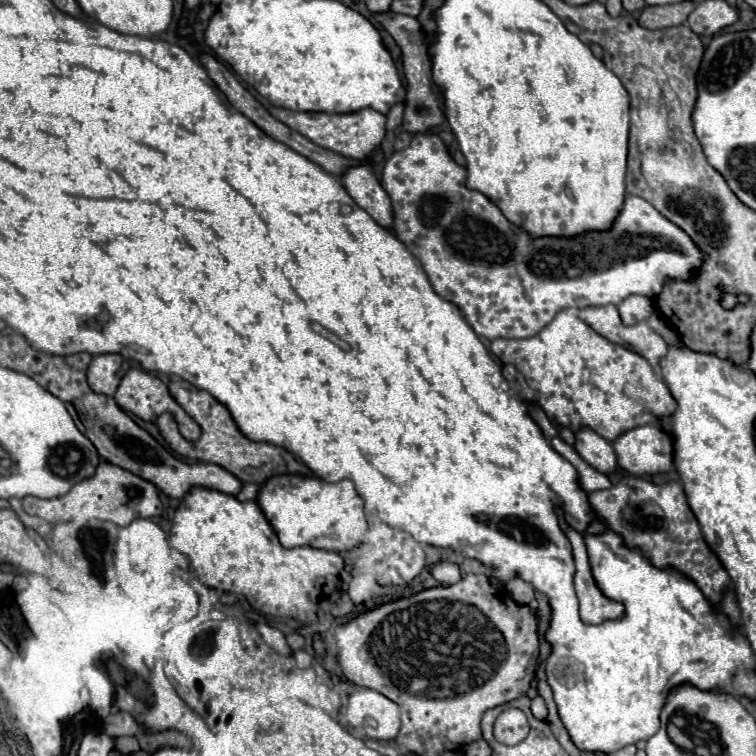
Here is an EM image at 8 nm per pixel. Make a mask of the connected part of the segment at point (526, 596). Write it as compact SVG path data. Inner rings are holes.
M518 578L510 580L510 582L506 584L506 590L508 590L508 594L512 596L512 600L514 600L516 604L530 604L530 602L534 600L534 590L532 590L526 582L522 582L522 580L518 580Z

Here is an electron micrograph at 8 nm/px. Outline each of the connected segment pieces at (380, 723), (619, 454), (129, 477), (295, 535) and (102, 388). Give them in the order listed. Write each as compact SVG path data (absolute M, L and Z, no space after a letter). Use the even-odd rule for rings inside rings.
M360 688L348 700L346 722L352 728L364 728L368 738L394 740L400 730L400 710L398 704L388 700L384 694L370 688ZM366 718L372 718L376 728L364 726Z
M646 424L620 434L612 448L618 466L634 476L666 472L672 468L672 440L658 424Z
M98 462L94 476L88 480L78 482L68 494L42 500L42 498L22 498L22 506L28 514L38 516L50 524L58 524L64 520L80 520L80 518L100 518L110 520L118 526L128 526L134 518L152 518L158 516L162 510L158 490L154 484L138 478L136 474L122 470L120 466L114 466L110 462Z
M300 474L272 476L262 484L256 500L284 548L312 546L342 552L358 546L362 536L368 532L366 516L362 510L364 502L356 494L356 488L350 480L332 484Z
M100 354L94 356L88 366L88 384L94 392L112 396L126 374L128 364L120 354Z

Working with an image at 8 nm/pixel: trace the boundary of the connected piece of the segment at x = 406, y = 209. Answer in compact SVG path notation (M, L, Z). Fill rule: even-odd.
M416 134L408 148L394 152L384 166L382 188L392 200L394 234L420 260L436 294L456 304L466 316L468 324L474 328L474 332L488 340L536 336L536 332L540 332L546 324L552 322L558 310L568 306L584 308L620 304L632 294L640 294L654 300L662 292L666 282L686 282L696 278L704 262L702 250L696 248L696 242L680 226L660 216L660 212L656 212L656 208L652 208L652 204L648 204L644 198L632 194L626 194L612 228L604 232L582 232L572 238L528 236L528 232L508 222L492 200L488 200L482 192L470 190L466 186L466 168L452 160L442 138L436 134ZM438 194L442 220L440 226L434 226L438 222L434 222L434 212L428 210L426 202L432 200L430 204L434 204Z

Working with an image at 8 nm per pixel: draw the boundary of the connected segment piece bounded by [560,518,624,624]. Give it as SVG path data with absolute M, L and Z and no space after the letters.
M562 518L560 526L566 532L572 548L574 548L574 560L576 560L576 576L574 576L574 586L576 594L580 600L580 618L586 624L600 624L604 620L616 620L624 614L624 606L608 600L596 586L592 574L590 574L590 564L588 564L588 554L586 554L586 544L584 536L572 530Z

